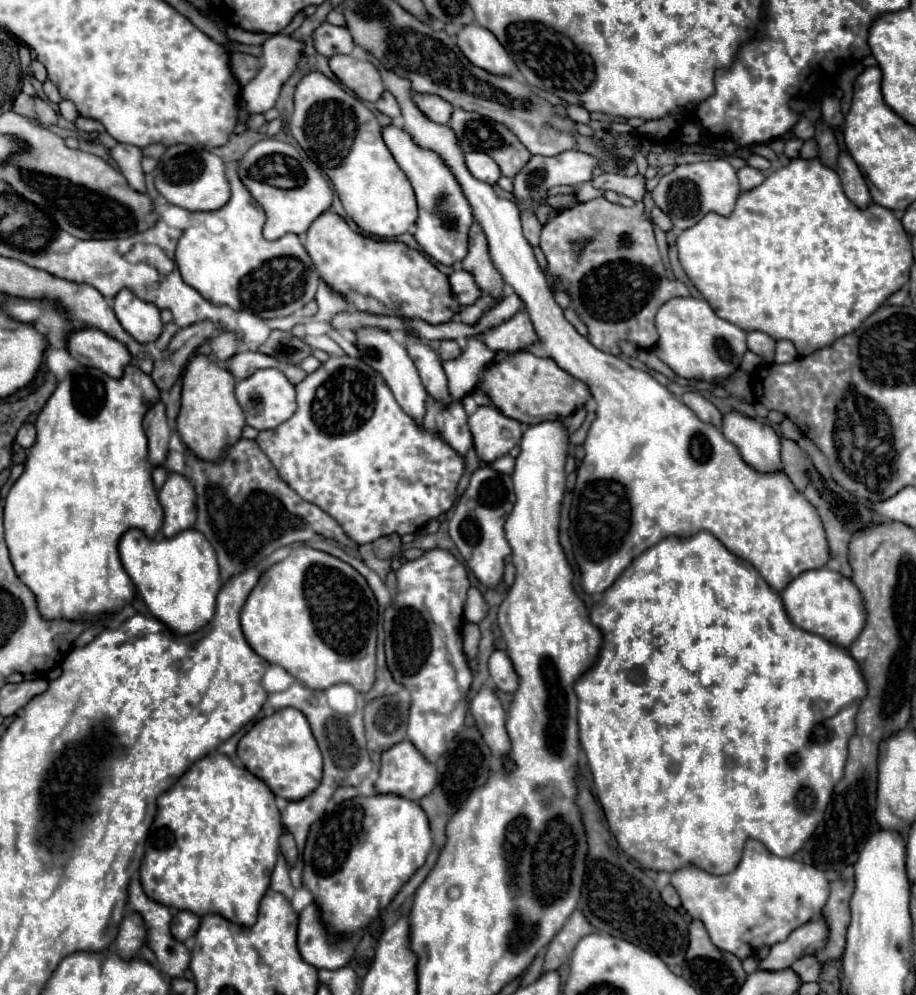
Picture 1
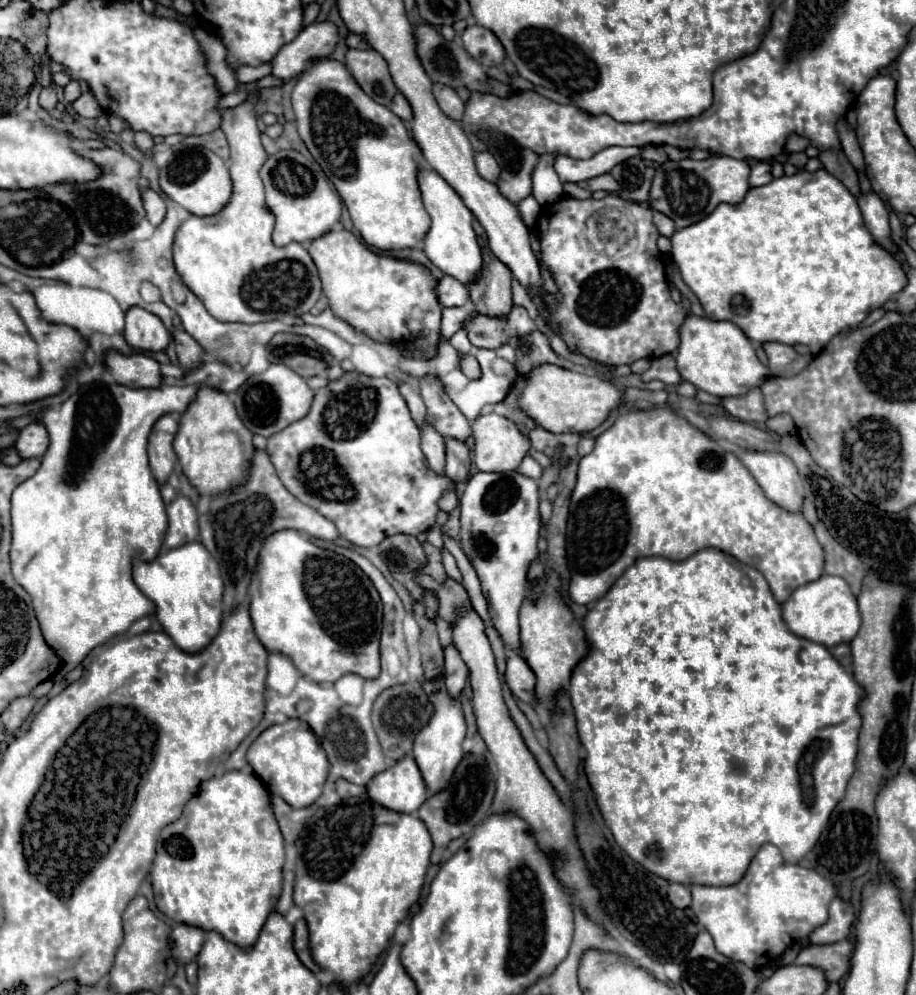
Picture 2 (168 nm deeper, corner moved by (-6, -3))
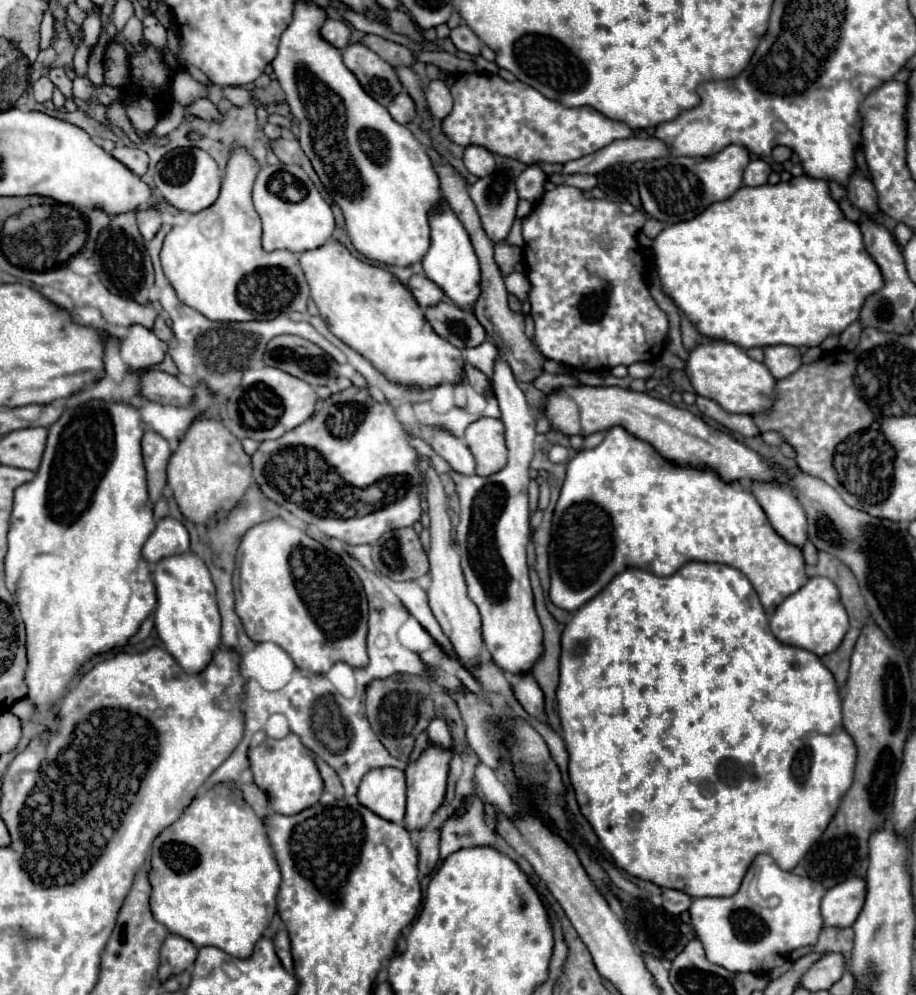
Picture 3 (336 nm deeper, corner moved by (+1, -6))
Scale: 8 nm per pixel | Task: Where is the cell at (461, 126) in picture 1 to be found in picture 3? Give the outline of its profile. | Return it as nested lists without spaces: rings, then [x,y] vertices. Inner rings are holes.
[[[501,170],[501,176],[493,176],[493,180],[477,180],[469,188],[469,194],[477,206],[477,212],[481,216],[481,224],[483,224],[487,238],[495,244],[503,242],[511,230],[511,224],[515,220],[515,208],[519,202],[517,190],[515,190],[515,178],[513,178],[511,170]]]

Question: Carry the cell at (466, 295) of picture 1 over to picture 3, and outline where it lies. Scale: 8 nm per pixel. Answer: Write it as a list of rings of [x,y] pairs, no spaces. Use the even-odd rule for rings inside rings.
[[[411,276],[407,282],[407,288],[421,308],[433,306],[445,298],[445,294],[441,294],[441,288],[433,282],[429,282],[429,278],[425,278],[425,276]]]

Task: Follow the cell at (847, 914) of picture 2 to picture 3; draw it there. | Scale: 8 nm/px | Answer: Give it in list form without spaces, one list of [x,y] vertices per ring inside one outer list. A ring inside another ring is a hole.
[[[853,876],[827,890],[821,900],[825,926],[851,926],[865,902],[865,878]]]

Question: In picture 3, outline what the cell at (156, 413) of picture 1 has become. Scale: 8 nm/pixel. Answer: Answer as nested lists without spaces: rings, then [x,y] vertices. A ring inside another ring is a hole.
[[[145,432],[143,440],[143,460],[147,468],[147,484],[149,484],[149,500],[155,504],[161,498],[161,492],[167,484],[165,468],[171,456],[171,448],[165,438],[161,438],[155,432]]]

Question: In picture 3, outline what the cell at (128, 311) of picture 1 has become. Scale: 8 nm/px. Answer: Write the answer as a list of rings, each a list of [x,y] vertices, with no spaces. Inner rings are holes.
[[[131,326],[129,334],[121,340],[121,358],[127,372],[147,372],[163,362],[165,344],[147,328]]]

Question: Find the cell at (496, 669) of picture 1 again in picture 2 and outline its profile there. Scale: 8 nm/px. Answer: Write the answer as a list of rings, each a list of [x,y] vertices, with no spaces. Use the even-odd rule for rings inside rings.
[[[512,655],[506,661],[506,685],[510,687],[512,695],[518,697],[524,703],[534,705],[534,685],[536,685],[536,675],[532,673],[532,669],[528,667],[528,663],[524,663],[524,659],[520,655]]]

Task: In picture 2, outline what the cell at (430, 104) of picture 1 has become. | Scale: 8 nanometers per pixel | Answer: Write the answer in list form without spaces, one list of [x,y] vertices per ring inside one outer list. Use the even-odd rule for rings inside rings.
[[[434,85],[434,97],[440,105],[440,109],[454,121],[460,121],[464,115],[464,103],[462,99],[456,95],[456,91],[452,91],[450,87],[440,87]]]

